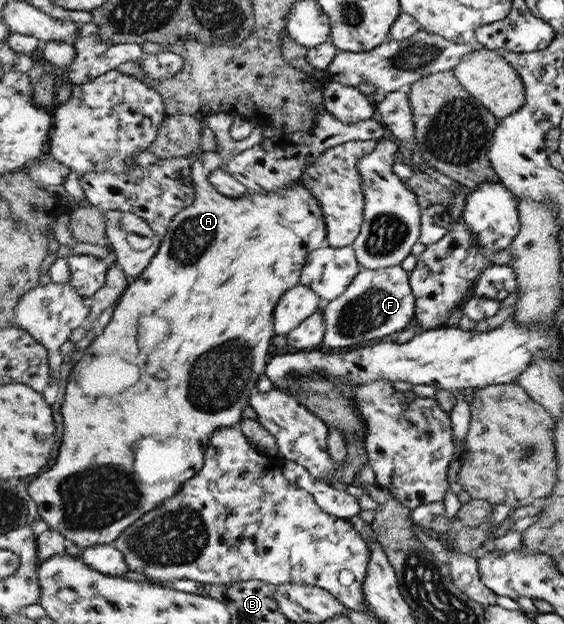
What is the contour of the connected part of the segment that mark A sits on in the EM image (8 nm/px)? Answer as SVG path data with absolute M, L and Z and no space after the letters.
M223 110L217 113L202 114L202 122L215 133L217 152L203 152L192 162L192 179L195 187L195 200L180 212L171 224L169 234L163 238L163 242L157 256L151 266L138 278L132 279L130 287L117 304L113 319L107 325L104 333L96 337L88 347L85 356L79 360L70 373L68 385L69 394L67 402L63 406L65 414L65 438L63 438L63 450L57 460L57 468L45 472L39 480L30 484L29 490L38 507L38 513L53 529L60 530L70 542L74 542L83 550L100 545L113 544L129 527L132 527L148 512L157 510L167 499L173 498L183 490L187 480L193 478L202 470L207 446L214 432L221 427L230 427L241 422L243 408L247 406L247 400L253 393L251 390L257 386L257 380L261 378L265 366L267 366L267 348L271 346L273 338L274 310L279 299L290 288L301 283L302 268L306 266L309 254L317 248L325 245L326 222L322 205L304 184L293 183L284 189L268 193L247 192L240 199L231 199L223 196L218 189L208 180L208 174L216 168L224 168L226 163L237 154L253 148L263 140L263 128L256 126L249 138L241 142L235 142L231 136L231 127L235 115Z

